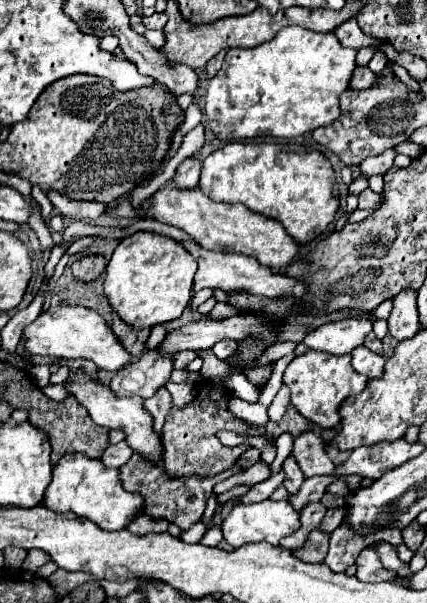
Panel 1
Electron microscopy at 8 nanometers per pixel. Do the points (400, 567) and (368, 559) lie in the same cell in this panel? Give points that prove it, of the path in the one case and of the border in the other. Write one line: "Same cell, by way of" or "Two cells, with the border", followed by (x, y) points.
Two cells, with the border (378, 543), (377, 552), (379, 553), (383, 566), (385, 568), (388, 568), (389, 570), (393, 570), (393, 572), (396, 572), (397, 577)

